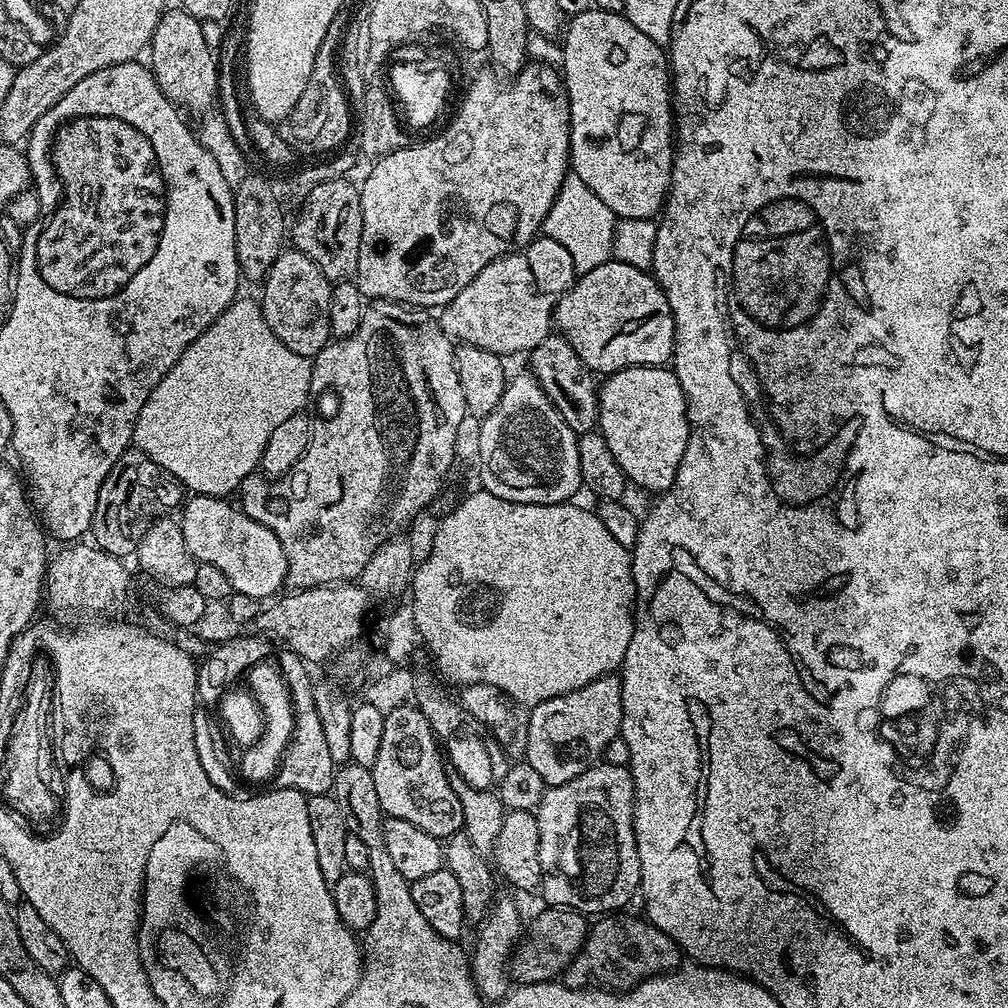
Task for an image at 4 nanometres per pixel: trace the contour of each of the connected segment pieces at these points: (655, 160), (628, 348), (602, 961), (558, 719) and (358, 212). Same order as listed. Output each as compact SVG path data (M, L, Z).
M591 6L573 15L567 21L566 31L563 33L564 40L564 68L562 67L562 79L564 87L568 94L568 143L570 145L570 168L606 206L620 220L629 220L630 218L646 218L651 220L661 215L665 199L668 194L668 188L672 184L672 158L674 155L674 93L670 87L670 61L666 55L665 49L661 45L650 42L638 26L634 26L628 21L627 16L619 12L607 12L601 8Z
M618 259L607 260L594 270L577 275L573 285L556 303L554 324L559 335L574 346L578 358L593 373L611 374L637 366L664 366L672 359L674 346L674 318L666 294L655 276L643 268L635 268Z
M628 914L601 915L597 919L600 921L589 927L584 945L562 973L562 983L567 988L607 986L612 990L631 990L650 976L681 967L680 947L670 937L639 915L624 915Z
M616 674L600 676L578 690L543 700L528 712L526 761L538 770L545 785L570 782L603 757L608 743L620 734L623 717L622 686Z
M324 184L313 193L307 193L296 225L291 225L290 240L294 248L312 259L331 282L352 280L358 266L362 242L362 206L359 187L348 184Z

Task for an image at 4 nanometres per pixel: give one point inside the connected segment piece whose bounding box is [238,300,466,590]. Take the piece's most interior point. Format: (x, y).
(335, 508)

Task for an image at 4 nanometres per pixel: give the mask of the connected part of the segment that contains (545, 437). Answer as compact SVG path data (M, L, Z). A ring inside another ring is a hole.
M524 370L513 380L511 377L498 406L483 417L481 423L484 425L480 428L479 487L498 498L523 504L563 504L571 501L575 497L572 495L582 488L578 466L578 433L565 420L553 418L555 416L556 407L531 371Z

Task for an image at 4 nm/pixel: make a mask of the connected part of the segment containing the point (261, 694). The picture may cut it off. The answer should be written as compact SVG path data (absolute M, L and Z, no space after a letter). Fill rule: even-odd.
M263 660L259 664L253 665L246 674L247 689L259 704L264 726L259 738L241 751L243 754L240 758L240 768L238 764L238 772L244 782L246 780L254 784L270 779L275 772L277 775L287 747L293 739L294 726L296 727L296 719L293 714L294 704L288 683L285 682L279 667L275 663L268 663L269 661Z

